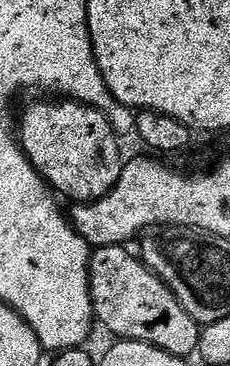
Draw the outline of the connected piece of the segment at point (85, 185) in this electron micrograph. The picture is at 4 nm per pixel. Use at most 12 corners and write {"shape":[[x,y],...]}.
{"shape":[[36,100],[18,139],[72,202],[102,198],[126,163],[103,112]]}

